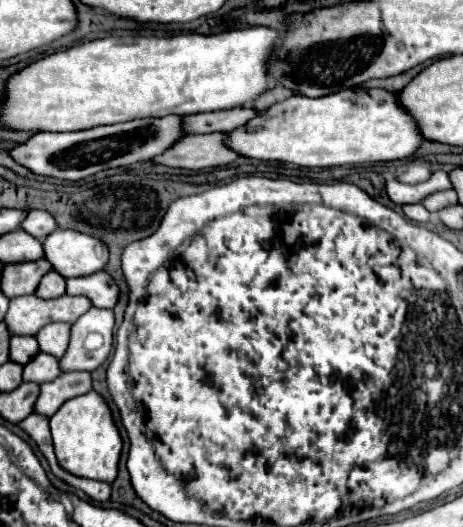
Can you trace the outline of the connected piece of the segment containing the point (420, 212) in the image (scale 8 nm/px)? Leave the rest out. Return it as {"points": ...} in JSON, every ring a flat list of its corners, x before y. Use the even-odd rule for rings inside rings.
{"points":[[406,204,406,206,402,206,402,210,414,222,428,222,430,214,428,214,428,210,422,204]]}

